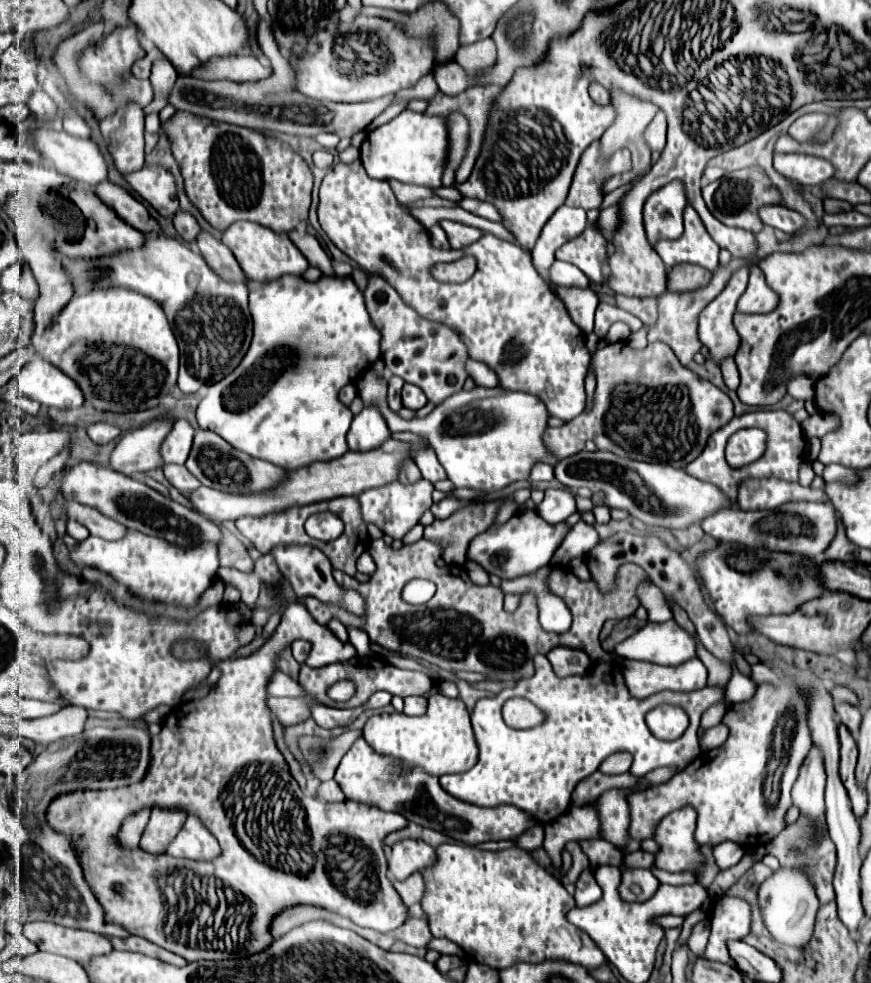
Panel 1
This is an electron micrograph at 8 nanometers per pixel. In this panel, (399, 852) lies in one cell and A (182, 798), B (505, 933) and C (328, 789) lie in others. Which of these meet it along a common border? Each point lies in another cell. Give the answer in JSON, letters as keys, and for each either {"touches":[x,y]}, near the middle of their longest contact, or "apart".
{"A":{"touches":[388,870]},"B":{"touches":[433,864]},"C":"apart"}

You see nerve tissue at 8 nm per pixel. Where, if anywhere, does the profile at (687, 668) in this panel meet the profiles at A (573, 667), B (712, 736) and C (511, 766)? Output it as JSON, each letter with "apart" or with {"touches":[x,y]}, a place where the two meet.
{"A":"apart","B":"apart","C":{"touches":[627,686]}}

